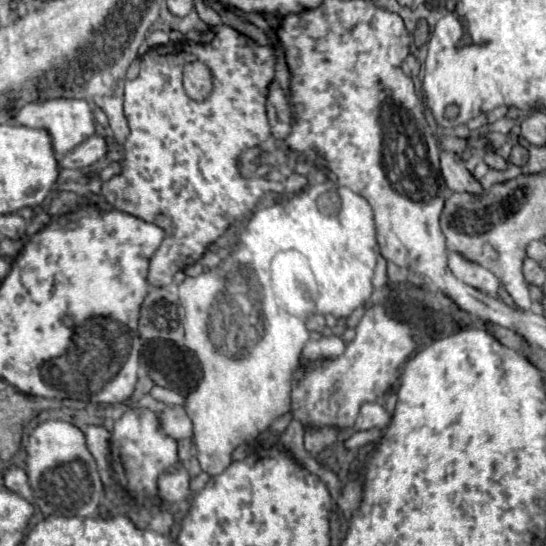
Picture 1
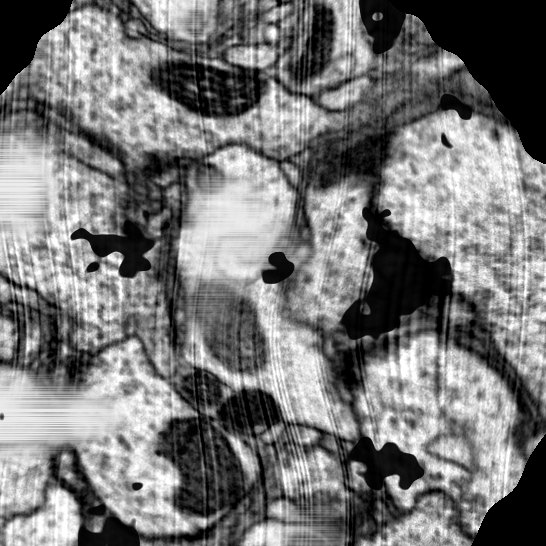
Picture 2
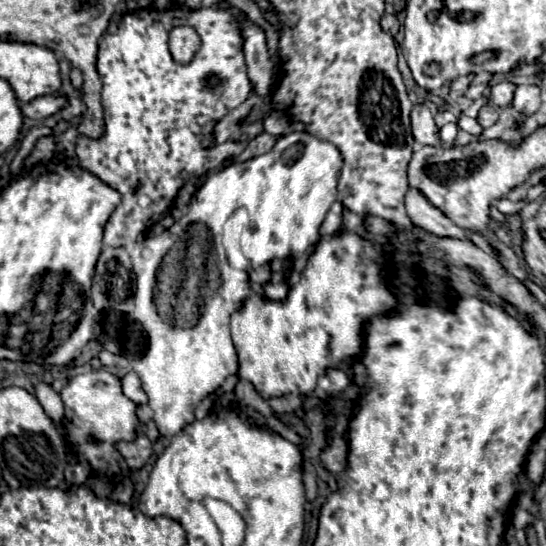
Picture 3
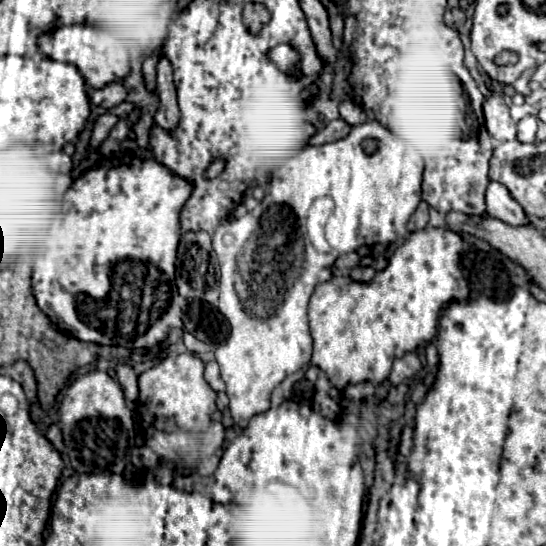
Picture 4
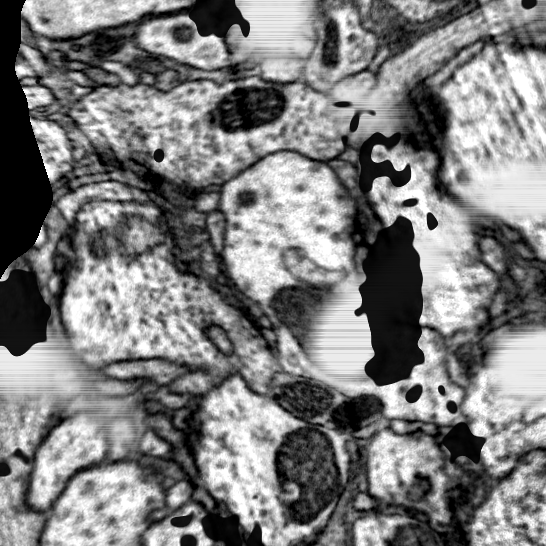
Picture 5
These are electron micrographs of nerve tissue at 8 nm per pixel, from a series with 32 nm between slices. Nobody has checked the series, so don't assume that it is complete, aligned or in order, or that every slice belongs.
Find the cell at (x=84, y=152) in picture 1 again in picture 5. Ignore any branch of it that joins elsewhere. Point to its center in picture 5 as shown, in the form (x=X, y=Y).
(x=121, y=431)

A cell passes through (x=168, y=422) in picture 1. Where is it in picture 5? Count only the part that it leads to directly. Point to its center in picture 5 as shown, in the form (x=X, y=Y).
(x=401, y=425)

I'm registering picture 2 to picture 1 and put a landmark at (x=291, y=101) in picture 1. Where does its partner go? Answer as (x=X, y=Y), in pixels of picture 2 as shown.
(x=92, y=139)

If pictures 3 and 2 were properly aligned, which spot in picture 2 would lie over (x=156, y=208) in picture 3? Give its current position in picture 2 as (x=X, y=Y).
(x=162, y=315)

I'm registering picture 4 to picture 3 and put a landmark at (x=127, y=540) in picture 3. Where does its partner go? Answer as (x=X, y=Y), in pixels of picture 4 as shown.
(x=193, y=525)

